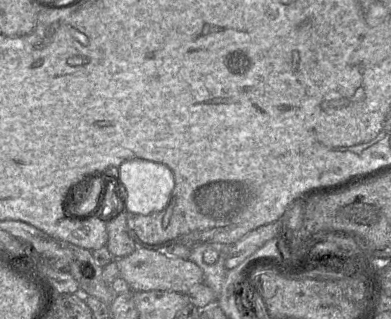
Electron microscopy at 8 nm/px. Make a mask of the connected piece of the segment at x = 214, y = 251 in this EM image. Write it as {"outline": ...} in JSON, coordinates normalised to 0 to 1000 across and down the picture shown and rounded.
{"outline":[[[509,762],[488,777],[481,812],[496,821],[522,859],[522,887],[555,925],[581,859],[575,812],[588,790],[588,771],[568,762]]]}

